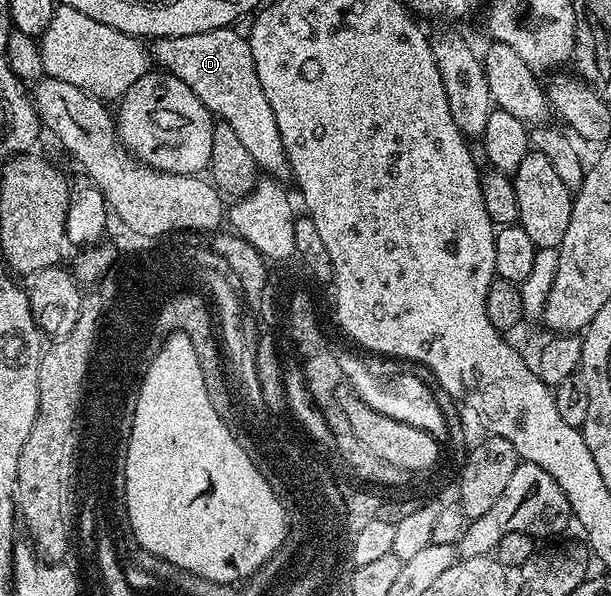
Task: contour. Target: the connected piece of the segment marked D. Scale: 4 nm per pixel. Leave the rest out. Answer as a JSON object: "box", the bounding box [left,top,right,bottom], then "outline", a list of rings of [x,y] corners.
{"box":[150,26,292,182],"outline":[[[229,26],[202,34],[157,36],[150,44],[150,60],[157,69],[186,82],[217,121],[229,124],[236,131],[261,173],[284,182],[292,171],[282,146],[282,134],[278,134],[278,121],[274,119],[274,110],[270,110],[262,82],[258,82],[258,70],[254,70],[254,54],[250,54],[248,41],[236,30]]]}

